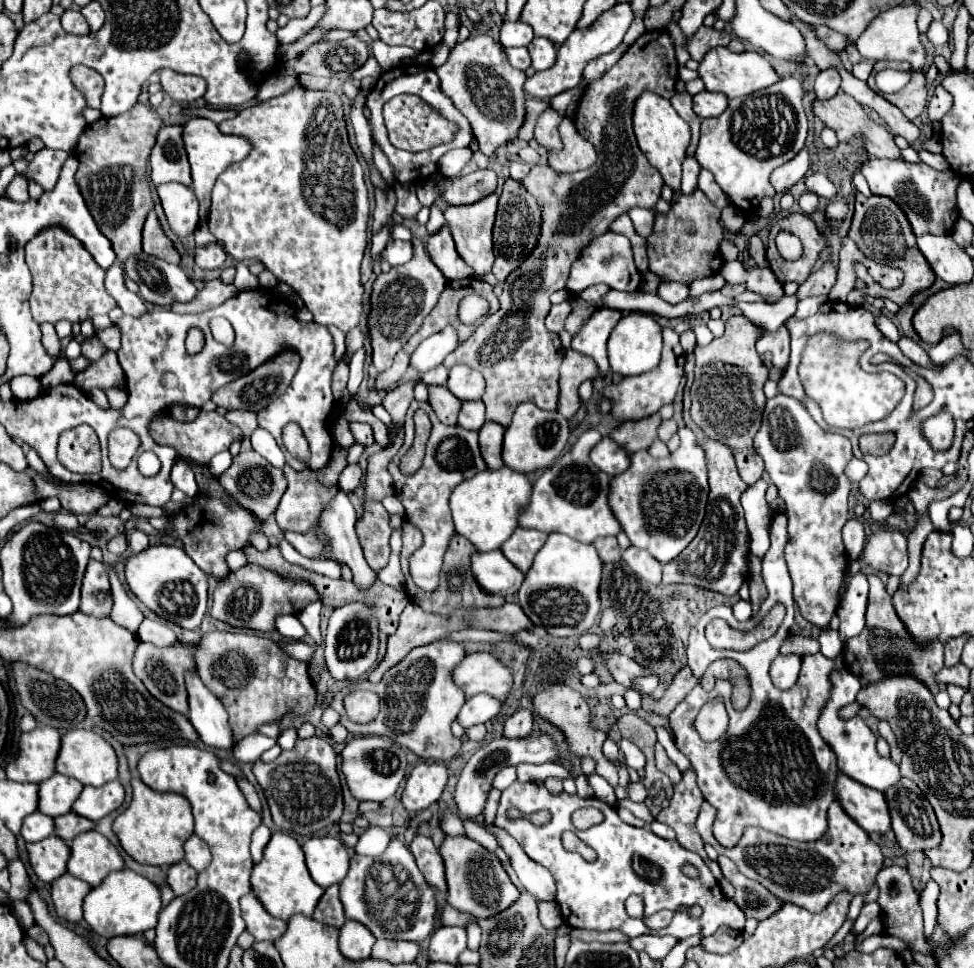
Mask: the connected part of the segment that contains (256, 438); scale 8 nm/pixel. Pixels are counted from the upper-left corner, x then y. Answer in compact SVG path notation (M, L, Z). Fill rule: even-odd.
M259 427L259 429L253 431L253 435L251 435L249 439L251 439L251 443L253 443L253 449L255 449L259 455L263 455L273 467L279 467L279 469L285 467L285 455L283 455L283 451L279 449L279 445L275 443L275 439L273 439L267 431L263 431L263 429Z

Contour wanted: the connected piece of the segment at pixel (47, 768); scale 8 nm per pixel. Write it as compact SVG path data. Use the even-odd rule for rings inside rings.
M35 727L19 739L19 753L7 763L7 779L17 783L41 783L55 773L59 751L59 731L53 727Z

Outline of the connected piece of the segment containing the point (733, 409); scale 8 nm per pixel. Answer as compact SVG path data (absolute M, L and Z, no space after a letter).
M745 315L729 317L725 333L719 339L713 339L707 347L695 347L697 365L691 387L691 419L707 437L731 447L739 475L747 485L753 485L763 477L763 459L753 449L753 437L759 431L765 407L763 383L767 381L767 367L761 359L755 359L753 353L753 343L759 335L761 327Z

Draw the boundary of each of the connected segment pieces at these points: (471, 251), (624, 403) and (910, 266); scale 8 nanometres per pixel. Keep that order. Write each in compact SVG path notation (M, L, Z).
M491 193L487 195L485 199L481 199L479 203L473 203L473 205L463 205L463 207L453 207L449 205L443 215L445 215L445 221L451 229L451 235L453 235L453 241L455 241L455 247L459 251L459 255L463 257L463 261L467 265L473 267L475 271L475 279L479 279L483 273L491 271L491 265L493 265L493 241L491 241L491 229L493 229L493 221L495 221L495 211L497 211L497 199L499 195L497 193Z
M663 327L663 357L657 369L651 369L643 375L635 375L635 377L625 377L619 385L609 385L605 389L605 397L613 399L613 415L619 421L627 421L627 419L643 419L647 415L657 413L663 405L673 403L677 387L681 383L683 377L683 365L685 365L685 355L683 355L683 347L679 343L679 335L671 329L671 327Z
M857 193L855 197L855 213L853 213L853 221L849 225L849 239L853 239L857 243L857 247L873 261L877 263L887 263L887 265L895 265L905 273L903 285L899 289L887 291L887 289L879 289L873 293L877 293L877 297L885 297L895 301L897 305L905 307L911 303L911 299L919 293L929 289L935 283L935 273L931 271L927 259L923 257L923 253L917 247L915 235L911 231L911 225L907 221L907 217L903 215L903 211L897 207L897 203L893 203L887 197L863 197L861 193Z

